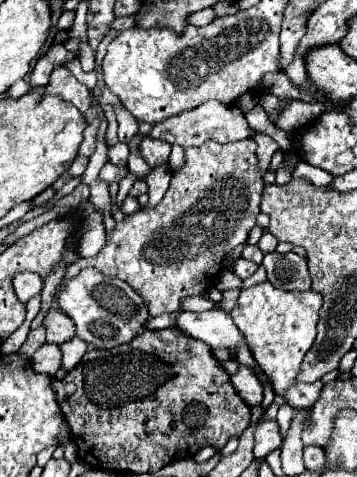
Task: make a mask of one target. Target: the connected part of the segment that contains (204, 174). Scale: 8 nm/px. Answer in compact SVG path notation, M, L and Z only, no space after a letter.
M253 139L233 141L227 145L207 141L199 147L187 147L185 165L179 171L173 171L169 189L161 199L161 203L155 207L139 209L127 215L123 221L117 221L111 235L107 233L105 247L95 257L79 259L71 263L62 282L73 278L73 275L77 275L77 271L83 267L97 267L109 277L123 279L139 295L143 295L143 301L147 303L151 317L161 313L181 311L181 301L185 297L201 295L217 283L217 273L221 271L223 255L227 255L227 251L235 249L237 245L245 243L249 231L255 227L255 217L259 213L259 201L261 201L261 187L249 183L263 179L263 175L259 175L259 161L255 149L257 143Z

